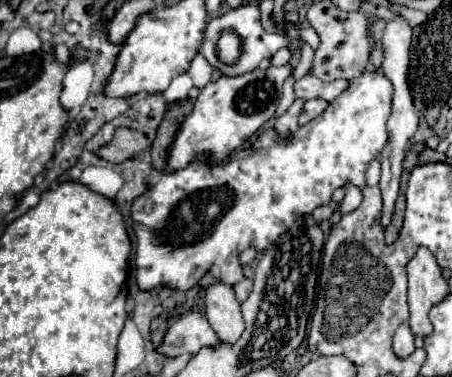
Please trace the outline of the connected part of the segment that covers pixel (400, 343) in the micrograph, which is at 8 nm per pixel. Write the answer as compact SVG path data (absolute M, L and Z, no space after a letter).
M403 323L397 333L395 333L395 339L393 339L393 351L399 359L407 359L413 351L415 351L415 337L409 329L407 323Z

